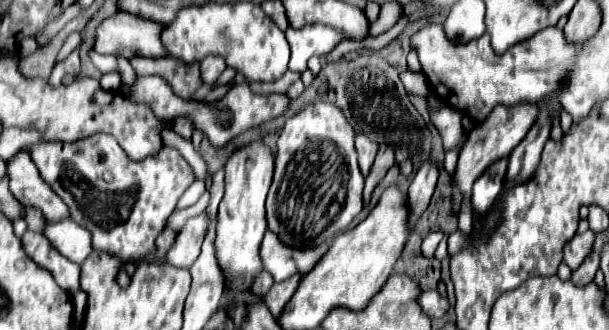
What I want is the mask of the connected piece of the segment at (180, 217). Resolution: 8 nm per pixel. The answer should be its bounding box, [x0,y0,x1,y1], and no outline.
[168,191,210,231]

